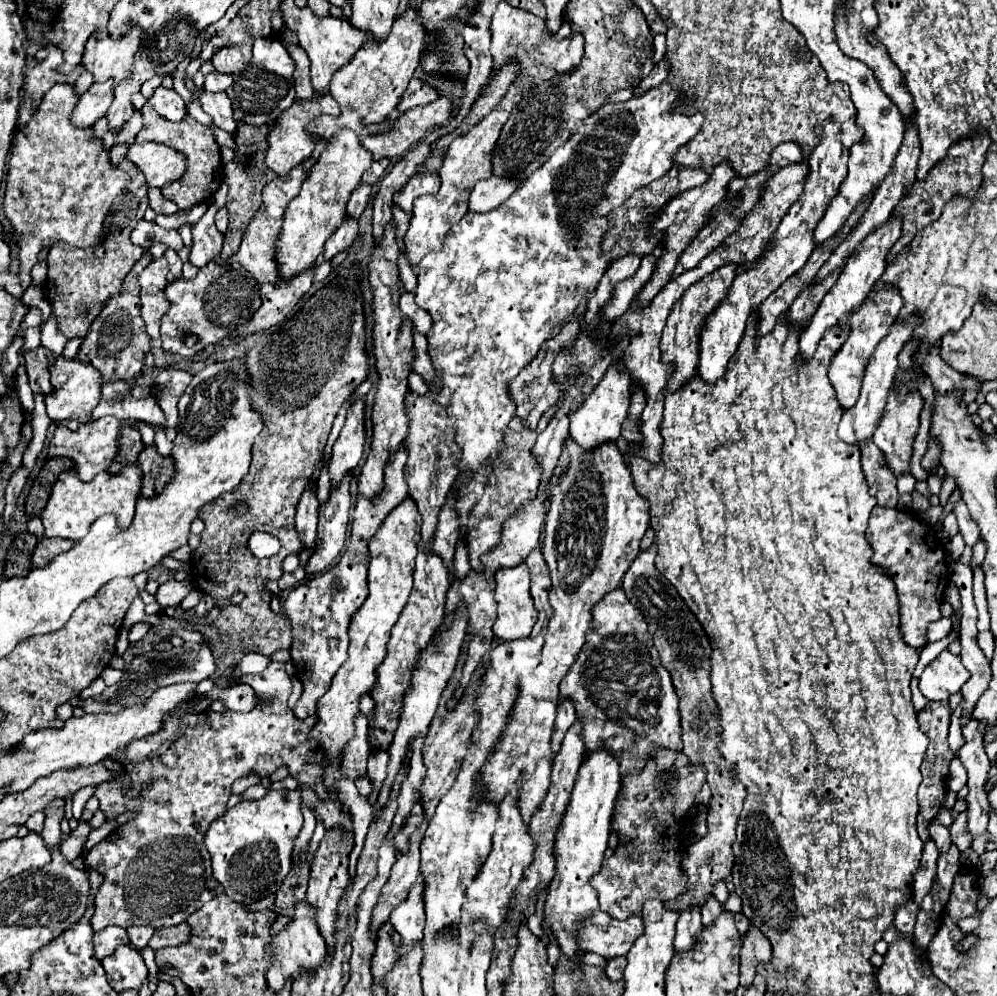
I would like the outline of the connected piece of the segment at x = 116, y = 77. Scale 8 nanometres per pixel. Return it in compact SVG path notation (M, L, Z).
M133 30L129 38L121 38L121 42L113 42L113 38L89 38L85 44L81 66L93 74L93 82L113 80L117 86L121 80L129 76L133 56L141 44L141 30Z

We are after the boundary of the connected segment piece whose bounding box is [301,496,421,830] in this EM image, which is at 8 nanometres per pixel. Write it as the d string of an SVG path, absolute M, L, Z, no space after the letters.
M407 496L397 508L393 508L389 512L389 516L381 524L381 528L369 540L369 554L371 554L369 576L367 576L369 596L367 596L365 604L361 606L361 610L357 610L357 614L351 620L351 626L349 626L351 642L349 642L349 652L347 652L349 656L347 656L345 664L339 668L339 672L333 676L333 682L331 682L331 688L327 690L327 694L323 694L317 702L319 722L313 728L313 738L317 738L317 742L321 742L321 746L323 746L325 762L329 764L325 768L325 784L329 786L329 792L333 794L333 798L329 798L329 802L321 802L317 798L317 794L313 794L313 790L309 790L309 786L303 786L301 802L315 814L315 818L323 820L327 830L331 830L333 826L345 826L347 830L353 828L351 816L347 812L343 812L337 792L331 790L331 784L337 778L343 778L341 760L335 756L341 756L343 748L353 738L353 718L355 718L355 714L359 714L359 696L373 688L373 682L377 680L375 668L381 664L381 658L385 658L385 644L389 642L389 632L395 626L395 622L411 594L413 564L415 564L419 540L421 540L421 514L419 514L413 498Z

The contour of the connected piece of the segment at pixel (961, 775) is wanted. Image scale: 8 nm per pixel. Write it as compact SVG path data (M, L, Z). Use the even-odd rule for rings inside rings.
M955 758L951 762L951 774L949 774L949 790L959 792L965 786L965 768L961 766L961 762Z

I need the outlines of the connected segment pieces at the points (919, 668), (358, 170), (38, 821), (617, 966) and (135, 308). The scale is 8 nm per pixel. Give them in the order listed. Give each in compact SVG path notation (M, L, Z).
M951 632L943 639L929 643L924 646L919 654L919 660L913 672L913 677L920 678L925 666L929 664L929 662L933 661L945 648L949 646L949 644L954 641L957 637L959 637L959 632L955 635L951 635Z
M393 120L365 126L361 130L343 130L325 146L321 158L315 162L311 174L303 182L301 192L287 206L287 214L275 248L275 262L281 282L289 282L301 272L313 268L317 258L323 254L325 240L343 224L347 200L351 192L359 186L363 172L373 164L373 158L369 158L367 150L361 146L361 142L357 142L357 138L361 134L375 134L379 130L387 130L389 126L393 126Z
M43 811L35 812L30 816L30 818L25 823L29 832L38 832L40 833L43 830L45 822L45 814Z
M619 956L619 958L611 958L607 960L607 966L605 966L605 974L613 980L621 980L623 978L623 970L625 970L625 962L627 958L625 956Z
M145 252L141 260L131 268L131 272L125 278L125 294L119 294L117 298L111 298L97 318L93 322L93 328L89 328L87 338L83 340L79 348L79 360L83 364L91 364L101 372L101 384L107 384L109 380L133 380L141 376L143 372L143 360L145 354L151 352L151 338L145 334L145 324L139 316L139 274L141 270L151 262L151 254Z

